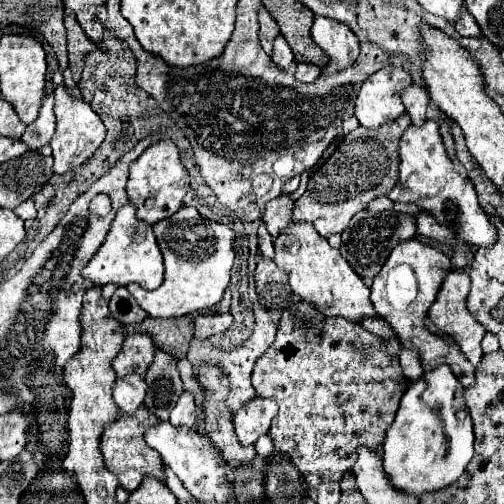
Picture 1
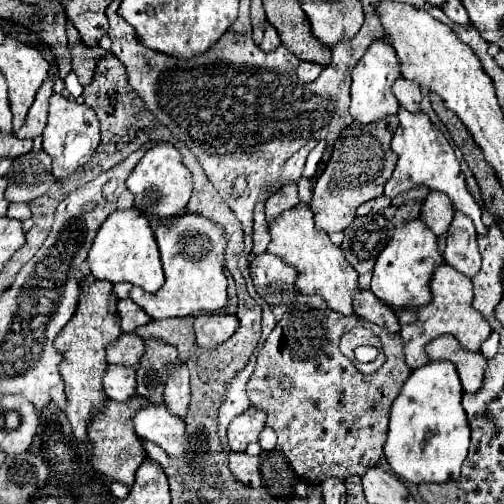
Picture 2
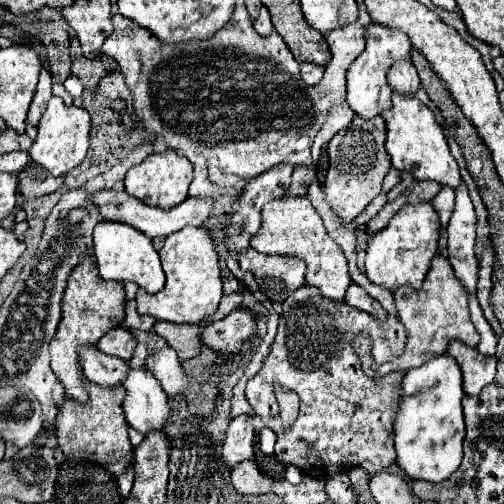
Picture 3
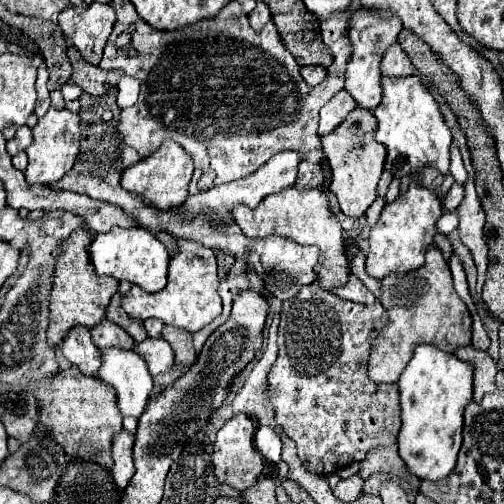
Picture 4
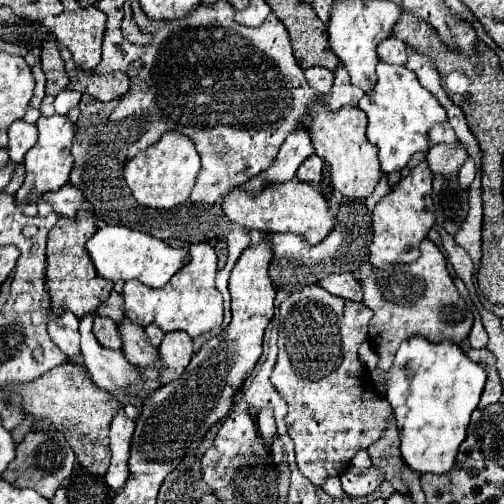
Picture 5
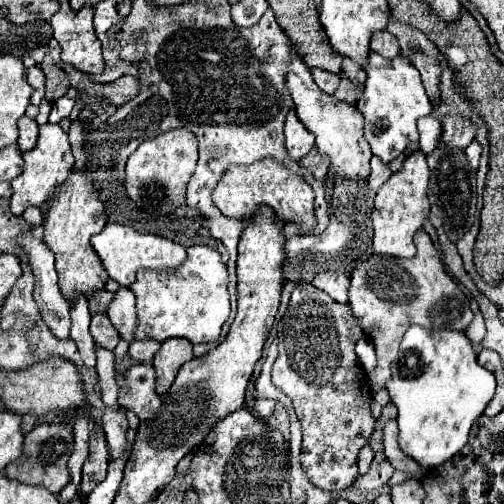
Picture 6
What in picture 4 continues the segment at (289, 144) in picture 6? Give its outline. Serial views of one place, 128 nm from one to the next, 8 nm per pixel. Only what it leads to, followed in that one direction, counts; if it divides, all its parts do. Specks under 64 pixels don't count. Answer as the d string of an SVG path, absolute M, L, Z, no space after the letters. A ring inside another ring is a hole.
M280 152L276 156L272 156L272 160L268 160L268 164L264 164L262 168L258 168L256 174L248 176L248 178L240 178L240 180L234 180L234 182L228 182L228 184L222 184L222 186L216 186L216 188L210 188L206 192L198 192L196 196L188 196L186 204L180 206L176 210L176 216L180 220L192 220L194 216L202 214L202 208L210 208L210 210L228 210L232 212L232 208L236 204L244 204L248 208L256 208L260 204L262 198L266 198L268 194L274 194L274 192L280 192L288 186L294 184L296 180L296 170L298 170L298 162L300 162L300 154L298 152Z

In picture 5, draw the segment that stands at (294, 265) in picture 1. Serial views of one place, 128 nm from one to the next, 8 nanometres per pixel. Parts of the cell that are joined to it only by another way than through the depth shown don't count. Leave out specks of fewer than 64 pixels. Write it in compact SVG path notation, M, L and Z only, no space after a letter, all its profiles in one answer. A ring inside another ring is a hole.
M292 180L288 184L276 184L276 188L264 188L260 196L244 196L244 192L232 190L222 204L226 216L242 226L244 230L260 230L264 234L272 232L292 232L304 236L304 240L312 246L320 244L336 226L334 214L328 208L326 198L310 184Z

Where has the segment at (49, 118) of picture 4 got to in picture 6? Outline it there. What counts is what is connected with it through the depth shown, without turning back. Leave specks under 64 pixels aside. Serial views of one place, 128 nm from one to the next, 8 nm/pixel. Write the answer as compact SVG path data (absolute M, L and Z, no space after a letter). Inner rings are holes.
M42 124L36 148L24 154L24 172L12 180L12 198L10 210L20 216L28 206L40 206L48 196L54 194L56 186L70 174L74 166L74 156L70 152L68 134L60 128L60 124Z

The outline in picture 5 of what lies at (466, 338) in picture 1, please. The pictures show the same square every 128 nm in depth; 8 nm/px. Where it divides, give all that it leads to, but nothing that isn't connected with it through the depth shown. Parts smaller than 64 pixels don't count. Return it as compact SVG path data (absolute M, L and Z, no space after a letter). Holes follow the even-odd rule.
M426 238L420 244L420 258L414 264L388 264L372 270L362 282L364 304L374 312L370 322L370 344L378 354L378 366L372 370L372 380L386 388L386 372L394 362L394 354L402 340L422 336L430 342L450 340L462 344L472 328L472 312L456 290L446 268L444 254ZM464 306L464 316L462 316Z

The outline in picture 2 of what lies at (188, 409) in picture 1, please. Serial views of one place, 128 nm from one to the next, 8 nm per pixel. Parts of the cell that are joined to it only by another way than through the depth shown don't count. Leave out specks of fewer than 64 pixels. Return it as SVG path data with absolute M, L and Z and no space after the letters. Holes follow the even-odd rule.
M180 364L176 372L168 378L168 384L164 388L164 400L172 414L184 420L190 404L190 382L188 382L188 368L186 364Z

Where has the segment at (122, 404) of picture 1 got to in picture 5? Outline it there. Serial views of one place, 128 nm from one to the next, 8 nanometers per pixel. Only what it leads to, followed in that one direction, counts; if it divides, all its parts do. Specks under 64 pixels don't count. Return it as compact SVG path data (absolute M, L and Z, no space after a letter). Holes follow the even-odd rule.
M50 312L50 322L48 322L50 338L68 356L68 360L76 360L76 356L80 356L80 332L78 332L78 324L80 324L80 320L76 316L72 316L72 312L66 312L64 316L52 316L52 312Z

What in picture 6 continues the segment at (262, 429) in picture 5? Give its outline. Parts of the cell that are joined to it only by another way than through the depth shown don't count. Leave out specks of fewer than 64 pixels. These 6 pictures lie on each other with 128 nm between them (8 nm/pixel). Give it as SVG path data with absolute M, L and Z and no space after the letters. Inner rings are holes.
M256 400L256 412L262 420L268 420L272 414L274 414L274 408L276 408L276 402L274 400Z

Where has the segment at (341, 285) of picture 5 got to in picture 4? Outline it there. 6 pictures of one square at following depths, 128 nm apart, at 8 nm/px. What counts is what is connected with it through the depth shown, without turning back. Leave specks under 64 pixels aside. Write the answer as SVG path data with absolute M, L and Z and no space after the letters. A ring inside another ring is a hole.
M350 274L350 280L348 280L346 286L336 288L334 292L336 292L340 298L350 300L350 302L360 302L360 304L374 304L374 302L376 302L374 294L372 294L354 274Z

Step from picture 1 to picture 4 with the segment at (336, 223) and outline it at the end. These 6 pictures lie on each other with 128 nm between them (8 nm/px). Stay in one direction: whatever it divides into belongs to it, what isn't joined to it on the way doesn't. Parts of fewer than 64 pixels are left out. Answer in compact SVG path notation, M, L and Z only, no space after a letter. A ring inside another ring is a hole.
M356 108L350 112L348 120L340 124L330 136L322 138L322 150L332 168L330 190L336 194L340 210L350 218L360 218L368 210L368 206L376 200L376 184L384 170L386 148L374 140L376 118L372 112Z

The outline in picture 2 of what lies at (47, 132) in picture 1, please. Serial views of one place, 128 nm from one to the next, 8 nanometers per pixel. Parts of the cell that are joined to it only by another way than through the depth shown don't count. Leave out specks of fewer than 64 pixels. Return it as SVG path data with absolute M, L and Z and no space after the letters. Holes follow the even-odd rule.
M44 80L44 84L40 86L38 90L38 96L28 112L28 118L26 122L22 124L20 130L14 132L14 136L18 138L36 138L36 136L42 136L44 128L46 128L46 122L48 122L48 98L52 96L52 82L50 80Z

